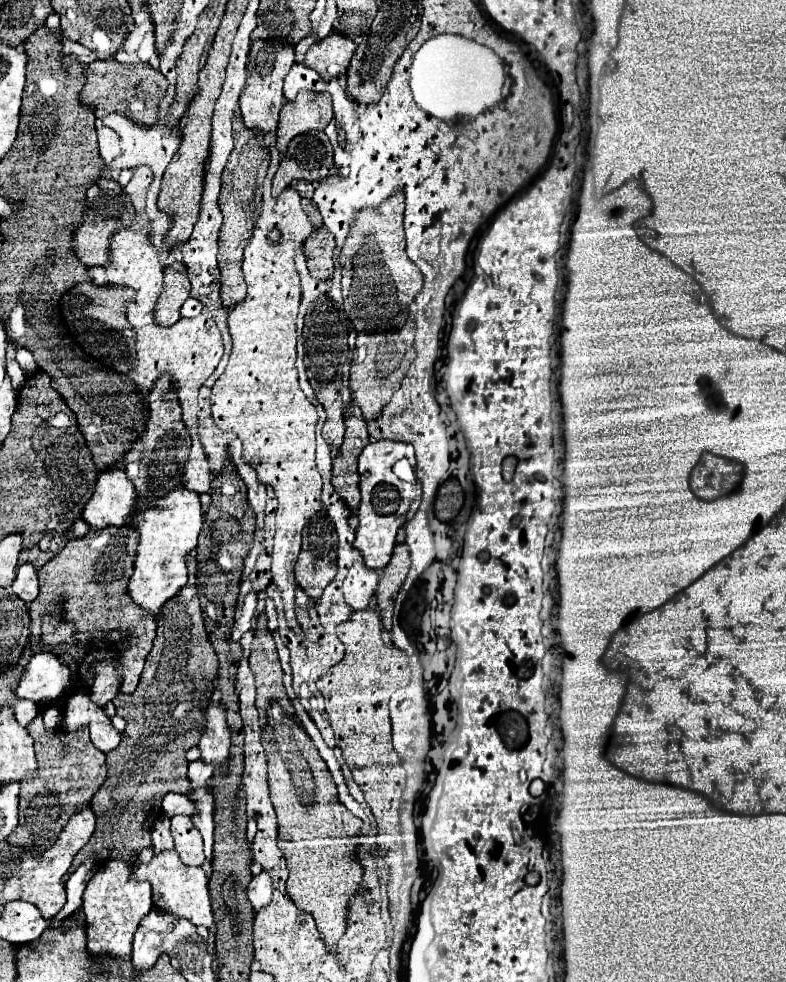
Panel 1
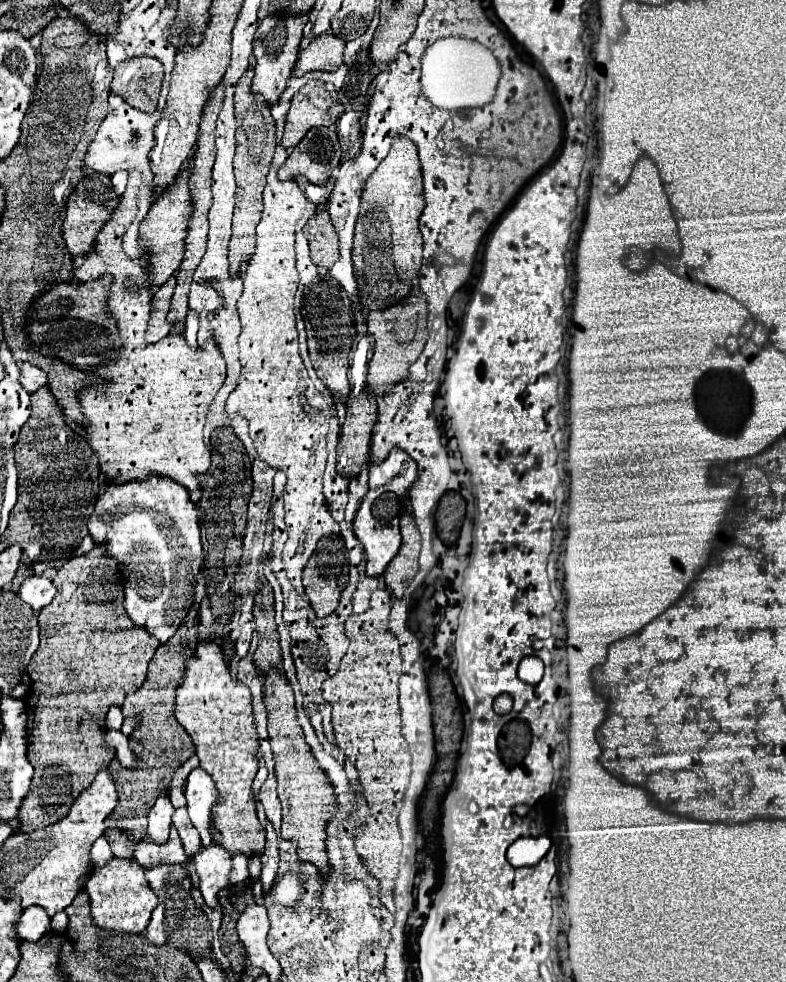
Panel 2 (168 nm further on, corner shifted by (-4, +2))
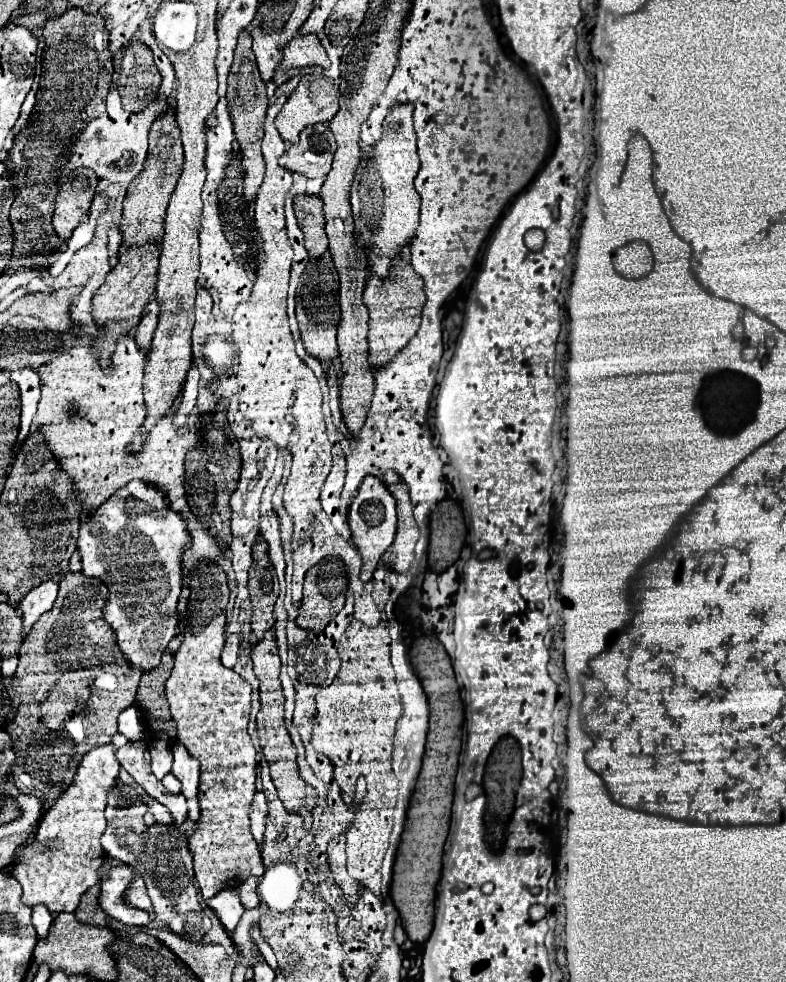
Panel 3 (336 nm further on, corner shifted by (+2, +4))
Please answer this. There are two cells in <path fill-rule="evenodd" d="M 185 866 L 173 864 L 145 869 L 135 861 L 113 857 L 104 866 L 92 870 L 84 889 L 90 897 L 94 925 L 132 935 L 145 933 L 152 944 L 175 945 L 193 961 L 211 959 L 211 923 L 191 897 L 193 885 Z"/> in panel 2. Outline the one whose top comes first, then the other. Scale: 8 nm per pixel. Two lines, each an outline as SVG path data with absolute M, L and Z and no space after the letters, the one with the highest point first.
M113 857L104 866L92 870L84 889L90 897L93 923L104 930L118 930L132 935L145 933L152 912L159 903L145 878L145 868L129 859Z
M173 864L145 869L145 878L159 900L146 928L146 939L158 946L175 945L188 954L193 961L211 959L213 940L211 923L206 912L199 909L199 906L195 905L194 897L191 897L193 885L185 866L184 864Z

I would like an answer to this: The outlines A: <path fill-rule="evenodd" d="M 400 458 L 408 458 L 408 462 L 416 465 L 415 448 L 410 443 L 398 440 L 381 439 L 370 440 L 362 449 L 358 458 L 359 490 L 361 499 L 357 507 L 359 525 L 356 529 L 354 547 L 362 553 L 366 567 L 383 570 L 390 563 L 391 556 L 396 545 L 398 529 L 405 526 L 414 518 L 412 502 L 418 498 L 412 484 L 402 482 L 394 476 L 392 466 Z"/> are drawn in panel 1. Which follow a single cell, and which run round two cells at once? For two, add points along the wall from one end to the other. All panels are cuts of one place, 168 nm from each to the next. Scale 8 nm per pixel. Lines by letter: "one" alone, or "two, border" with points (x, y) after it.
A: one

